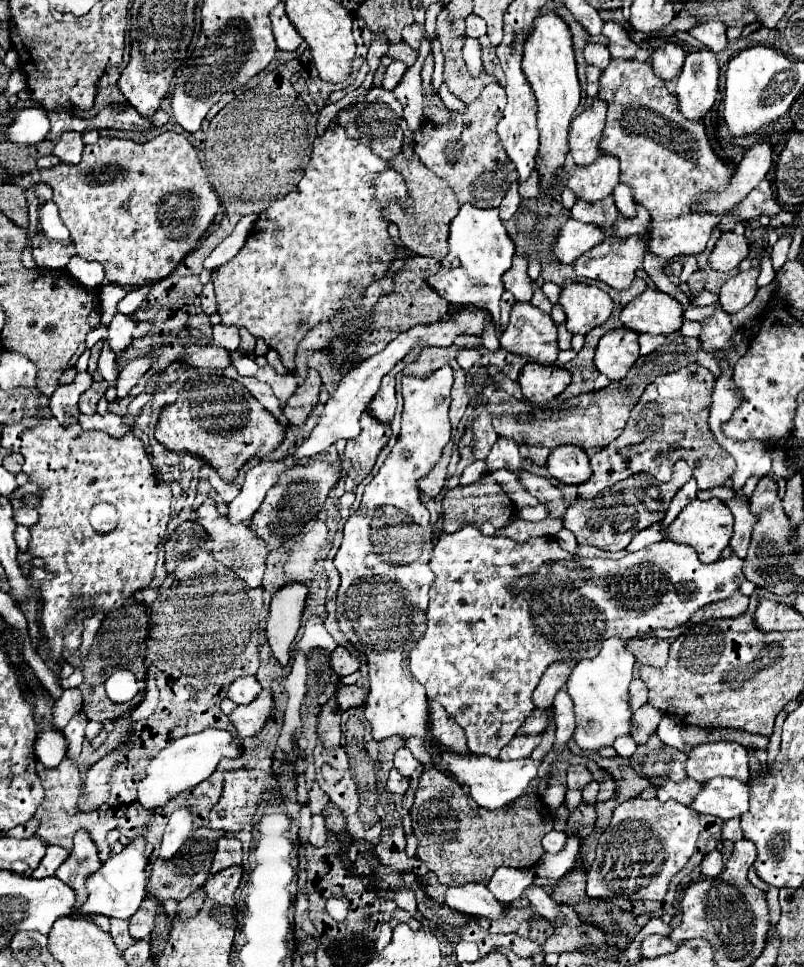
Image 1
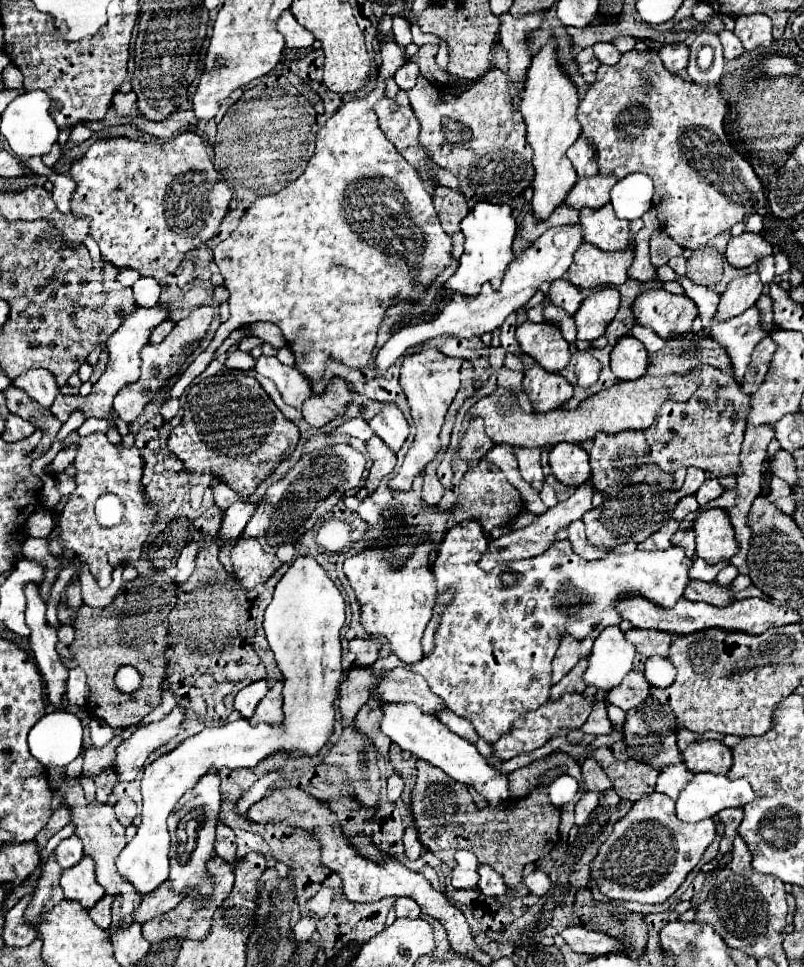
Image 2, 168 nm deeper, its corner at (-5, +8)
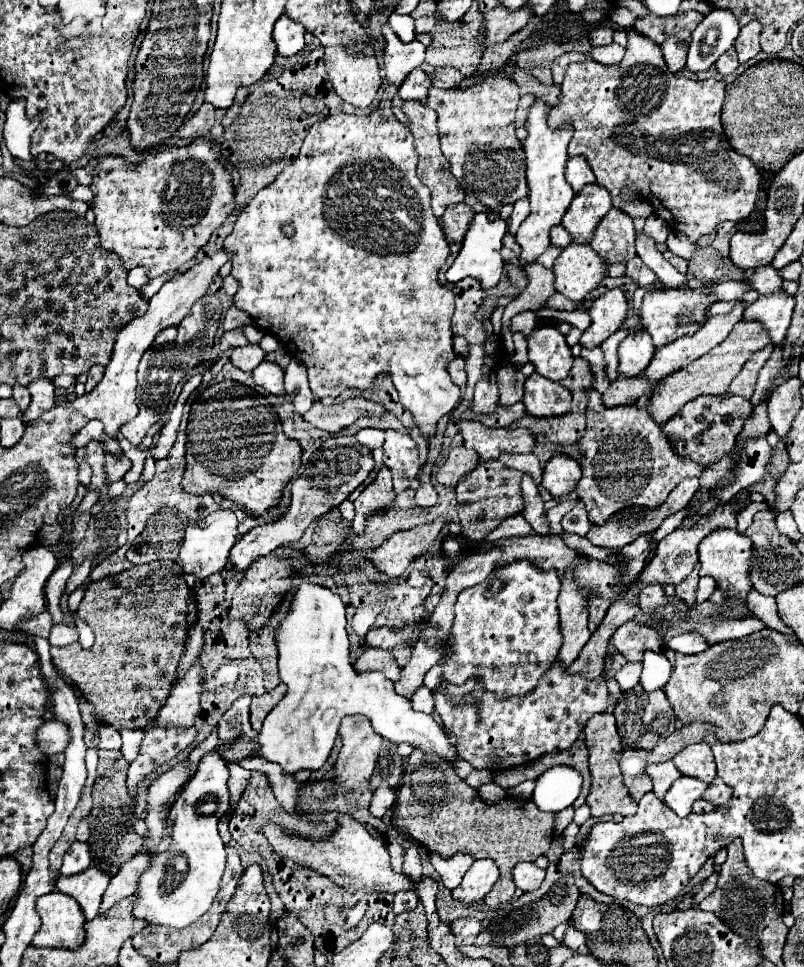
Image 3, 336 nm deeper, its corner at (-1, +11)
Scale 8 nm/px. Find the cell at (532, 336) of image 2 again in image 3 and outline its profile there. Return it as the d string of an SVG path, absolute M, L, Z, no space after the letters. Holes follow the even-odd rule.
M540 326L526 338L528 360L536 366L536 372L554 382L568 376L572 368L572 352L564 334L554 326Z

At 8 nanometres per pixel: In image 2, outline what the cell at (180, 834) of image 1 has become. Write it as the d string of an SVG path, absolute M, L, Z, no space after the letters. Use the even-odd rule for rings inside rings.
M208 771L198 785L188 791L178 803L174 815L168 819L170 831L170 885L176 893L192 895L194 893L194 909L202 909L206 899L214 893L214 877L206 869L206 863L214 857L214 841L216 841L216 825L220 815L220 777L216 771Z

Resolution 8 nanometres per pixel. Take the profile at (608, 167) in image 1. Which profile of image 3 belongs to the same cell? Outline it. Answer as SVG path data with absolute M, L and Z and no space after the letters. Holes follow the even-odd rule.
M588 184L578 192L562 218L562 226L574 236L574 242L586 244L600 218L610 210L612 196L600 184Z

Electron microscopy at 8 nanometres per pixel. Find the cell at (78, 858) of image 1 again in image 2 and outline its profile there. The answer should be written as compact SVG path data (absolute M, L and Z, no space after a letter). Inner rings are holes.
M84 857L82 863L66 869L62 873L60 885L64 897L80 901L84 909L92 909L104 897L104 887L96 883L94 861L90 857Z

